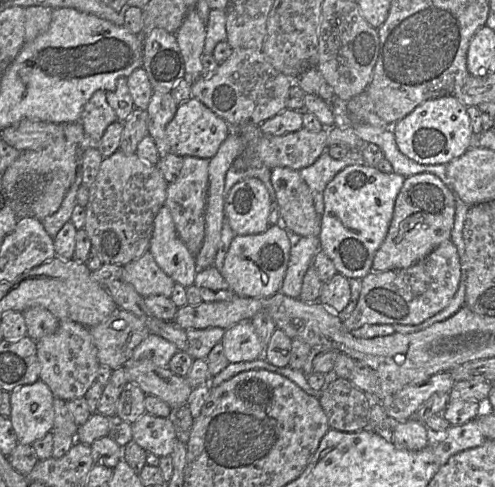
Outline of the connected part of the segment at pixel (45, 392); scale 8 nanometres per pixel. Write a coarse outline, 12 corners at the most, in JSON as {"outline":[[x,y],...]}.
{"outline":[[41,380],[10,393],[19,444],[54,429],[54,395]]}

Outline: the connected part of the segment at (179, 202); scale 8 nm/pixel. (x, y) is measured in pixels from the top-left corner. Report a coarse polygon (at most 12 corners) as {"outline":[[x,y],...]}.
{"outline":[[183,157],[165,205],[195,259],[205,236],[209,160]]}

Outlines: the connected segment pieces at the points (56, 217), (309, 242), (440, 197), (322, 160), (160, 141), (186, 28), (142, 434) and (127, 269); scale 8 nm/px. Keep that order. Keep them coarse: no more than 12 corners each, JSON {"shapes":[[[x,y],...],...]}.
{"shapes":[[[78,153],[75,180],[60,208],[41,220],[52,239],[71,219],[82,185],[83,158]],[[288,231],[290,257],[280,292],[299,298],[321,250],[318,236]],[[407,177],[372,271],[402,269],[451,239],[456,196]],[[361,150],[343,159],[324,151],[299,170],[312,193],[318,215],[324,212],[324,190],[349,165],[365,164]],[[153,92],[148,135],[159,158],[170,152],[166,127],[179,104],[171,93]],[[195,8],[175,35],[186,77],[201,76],[205,23]],[[144,413],[132,440],[156,456],[171,456],[177,441],[172,417]],[[149,251],[123,266],[121,280],[143,297],[170,297],[175,282]]]}

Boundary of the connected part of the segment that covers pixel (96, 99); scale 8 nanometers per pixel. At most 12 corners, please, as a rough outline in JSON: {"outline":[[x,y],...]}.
{"outline":[[104,90],[92,95],[79,118],[87,143],[96,147],[118,118]]}

